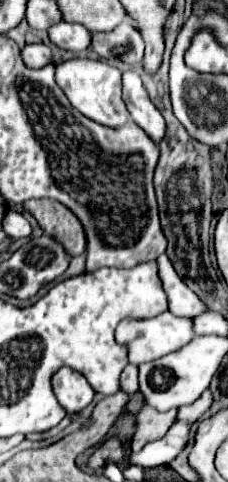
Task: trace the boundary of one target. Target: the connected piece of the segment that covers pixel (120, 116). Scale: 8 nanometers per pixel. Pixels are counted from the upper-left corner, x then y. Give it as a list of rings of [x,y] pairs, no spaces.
[[[67,59],[55,65],[55,81],[65,91],[69,103],[91,121],[107,127],[121,127],[131,121],[121,99],[121,71],[117,67],[93,59]]]

